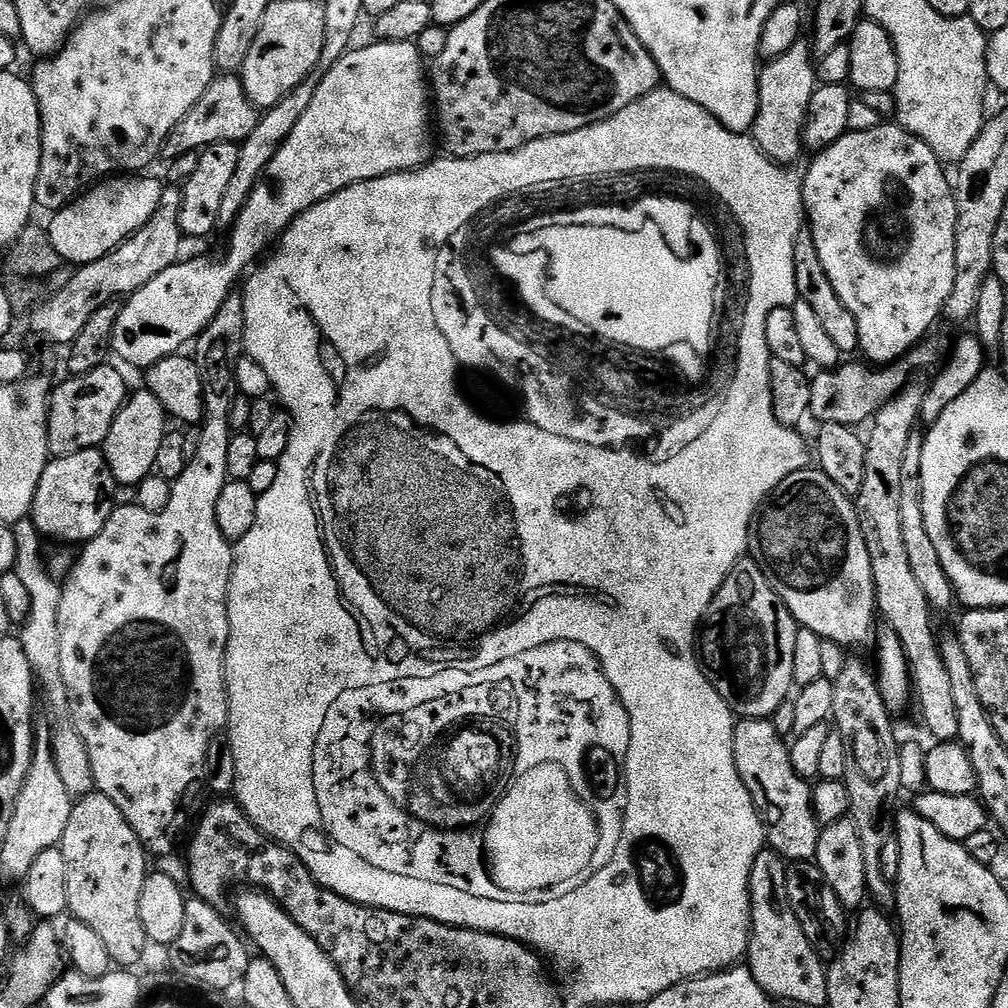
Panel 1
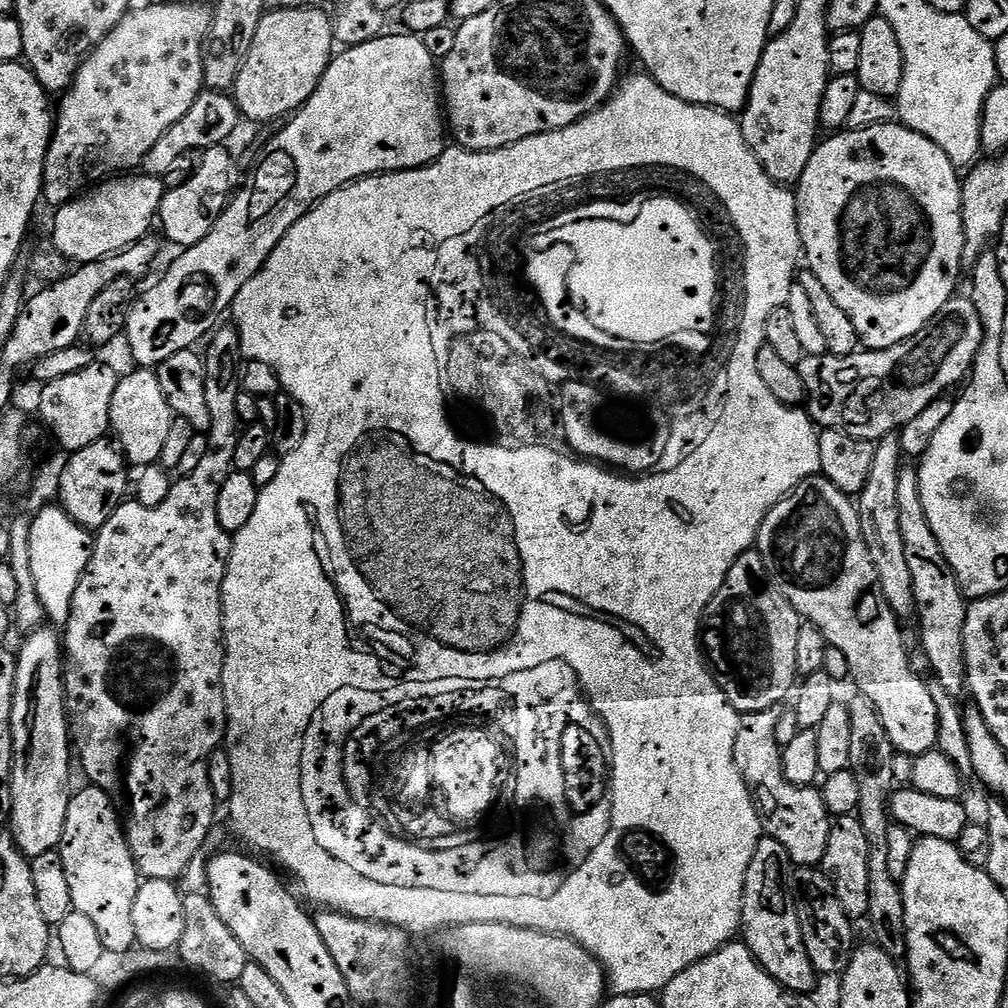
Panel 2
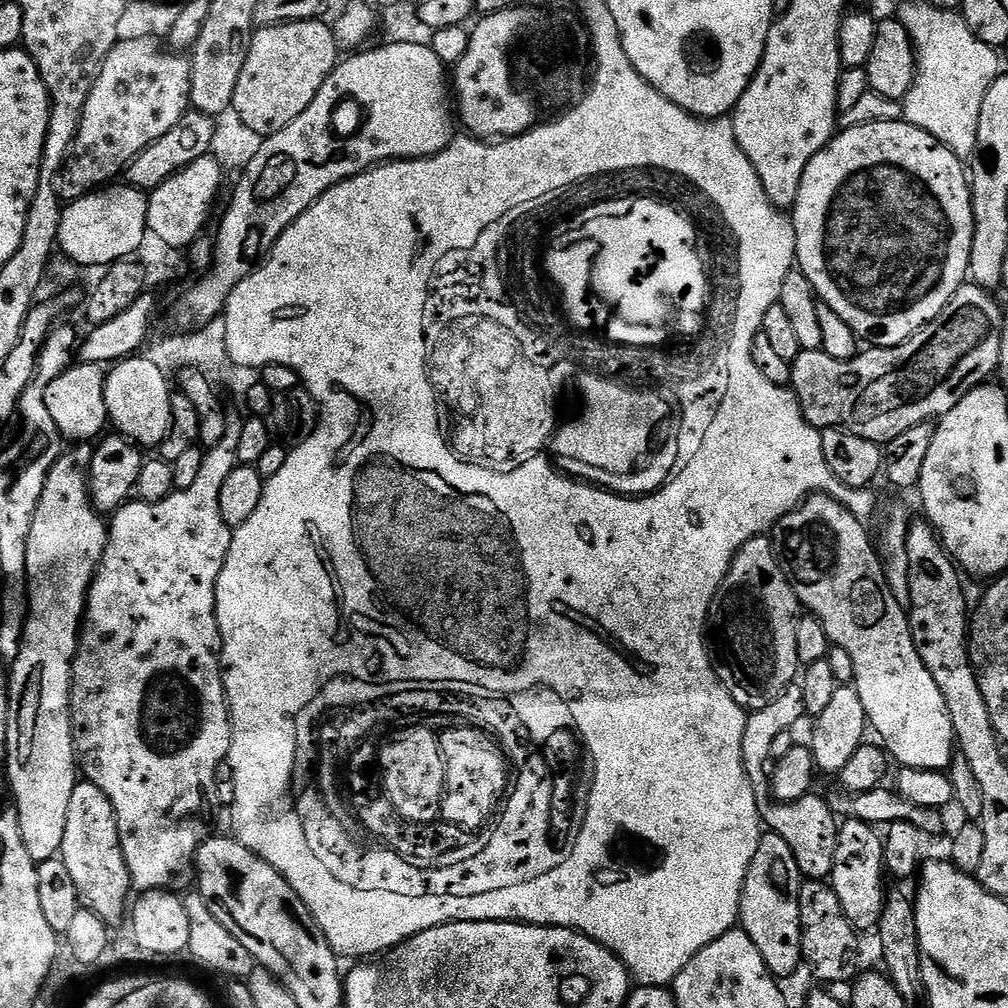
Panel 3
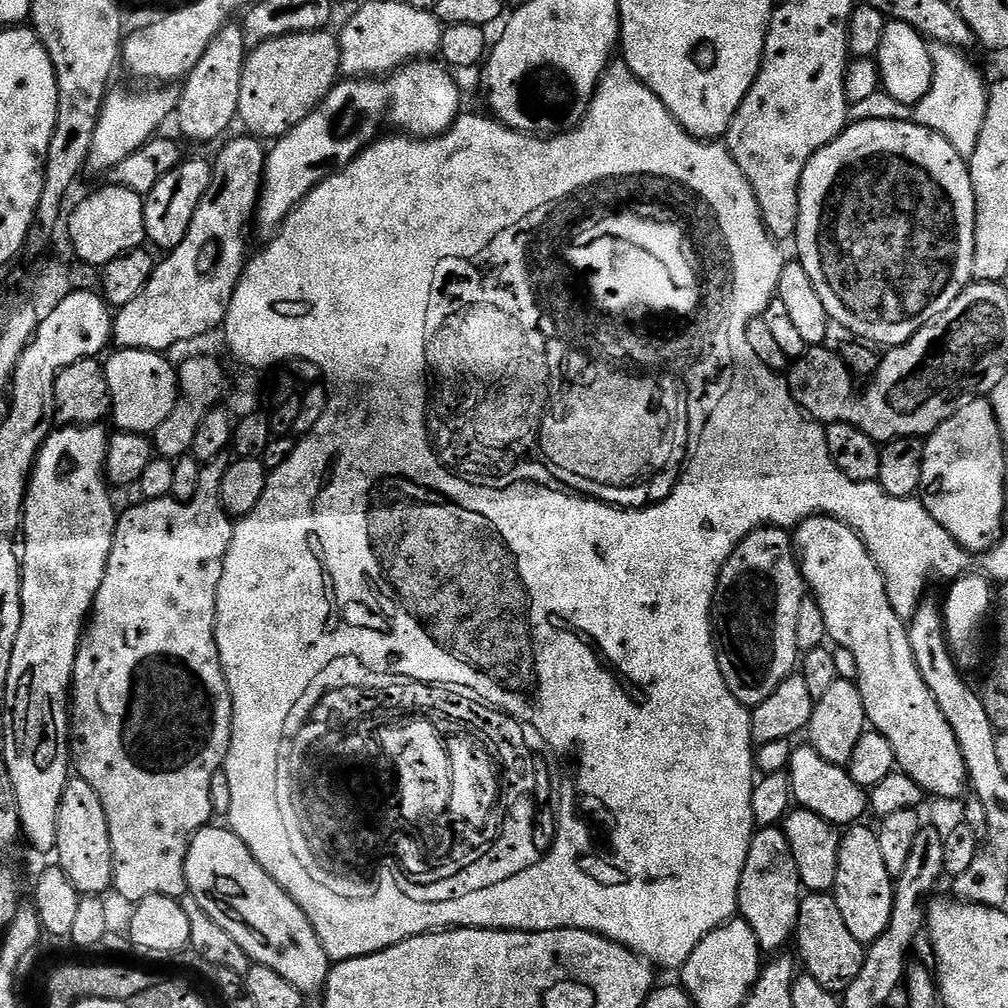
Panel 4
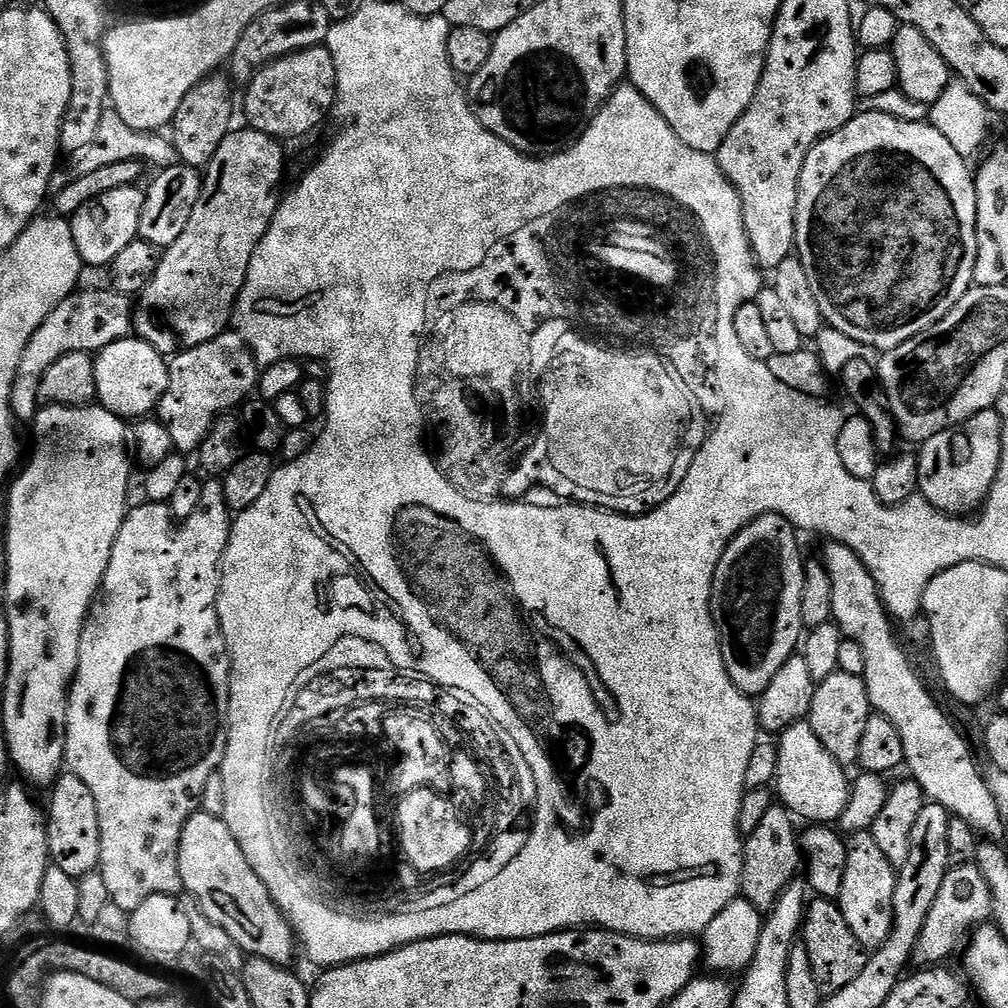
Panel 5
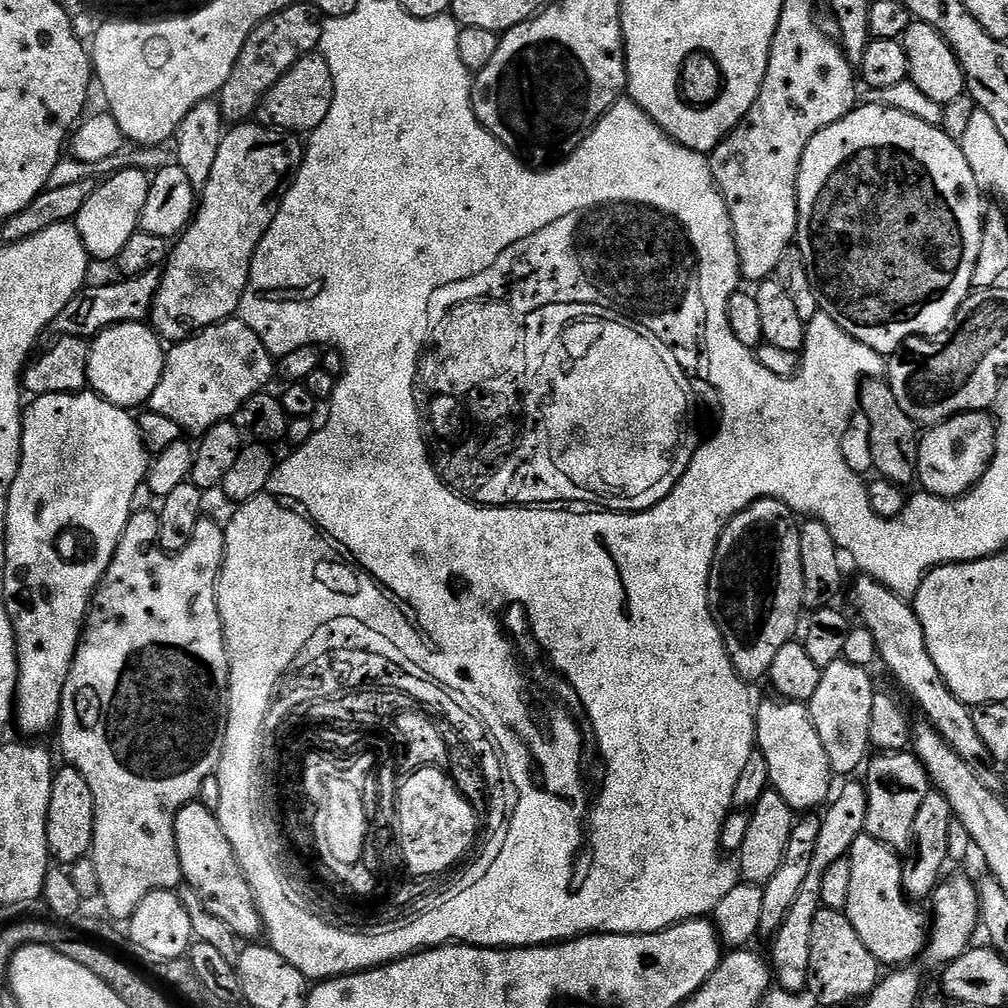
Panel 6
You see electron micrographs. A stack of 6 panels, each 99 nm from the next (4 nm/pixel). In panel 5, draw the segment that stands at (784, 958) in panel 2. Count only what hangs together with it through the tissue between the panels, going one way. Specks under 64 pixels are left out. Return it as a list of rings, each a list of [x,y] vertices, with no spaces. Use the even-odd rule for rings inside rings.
[[[774,806],[766,810],[762,822],[758,822],[758,830],[747,833],[744,840],[744,865],[742,866],[742,878],[740,890],[743,899],[758,909],[767,910],[778,902],[782,890],[791,880],[797,879],[802,868],[802,853],[798,839],[797,821],[791,812],[783,806]]]

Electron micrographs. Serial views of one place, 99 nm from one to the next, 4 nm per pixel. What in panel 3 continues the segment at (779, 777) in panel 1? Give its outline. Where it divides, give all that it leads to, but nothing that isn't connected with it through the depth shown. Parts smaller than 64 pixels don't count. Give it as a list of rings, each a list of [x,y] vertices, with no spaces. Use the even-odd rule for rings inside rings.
[[[799,686],[788,687],[785,692],[778,694],[778,698],[774,698],[774,702],[770,702],[770,706],[762,706],[762,710],[751,713],[746,722],[746,730],[742,734],[742,766],[750,778],[750,786],[754,790],[754,798],[760,811],[760,819],[763,827],[769,832],[778,834],[778,838],[784,839],[786,846],[790,846],[790,851],[794,854],[794,862],[798,862],[798,870],[800,871],[801,877],[810,880],[827,881],[832,874],[834,850],[836,849],[838,834],[840,833],[838,817],[832,811],[831,803],[827,799],[823,800],[822,797],[816,796],[817,794],[809,794],[798,798],[798,802],[782,802],[780,804],[772,798],[772,785],[770,783],[770,772],[768,769],[772,760],[771,746],[773,745],[774,738],[783,732],[793,731],[796,728],[795,724],[800,719],[805,719],[805,716],[802,690]]]

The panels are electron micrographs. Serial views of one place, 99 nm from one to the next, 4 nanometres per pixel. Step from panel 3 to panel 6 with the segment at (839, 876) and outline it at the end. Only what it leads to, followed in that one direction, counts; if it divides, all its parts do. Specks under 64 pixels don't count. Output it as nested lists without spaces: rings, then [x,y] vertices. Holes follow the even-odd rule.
[[[865,834],[856,839],[846,857],[850,862],[850,898],[843,913],[850,918],[850,926],[858,930],[866,950],[882,966],[908,966],[919,956],[921,959],[930,931],[925,913],[923,916],[904,894],[904,864],[896,856],[897,849]]]

